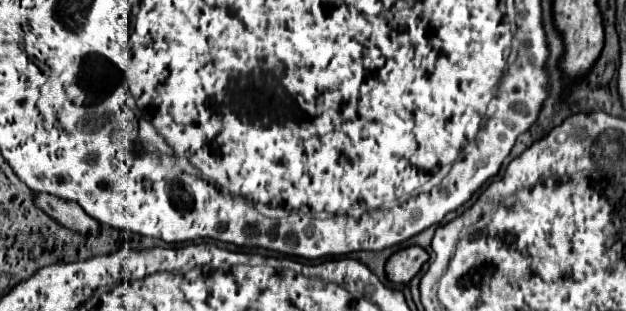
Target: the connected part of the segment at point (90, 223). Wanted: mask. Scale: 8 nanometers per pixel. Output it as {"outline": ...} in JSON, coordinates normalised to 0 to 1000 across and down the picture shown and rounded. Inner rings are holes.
{"outline":[[[54,624],[54,656],[70,675],[77,695],[83,695],[89,714],[112,740],[125,746],[144,746],[157,740],[157,714],[147,707],[125,656],[105,650],[99,637],[83,637],[80,624]]]}

